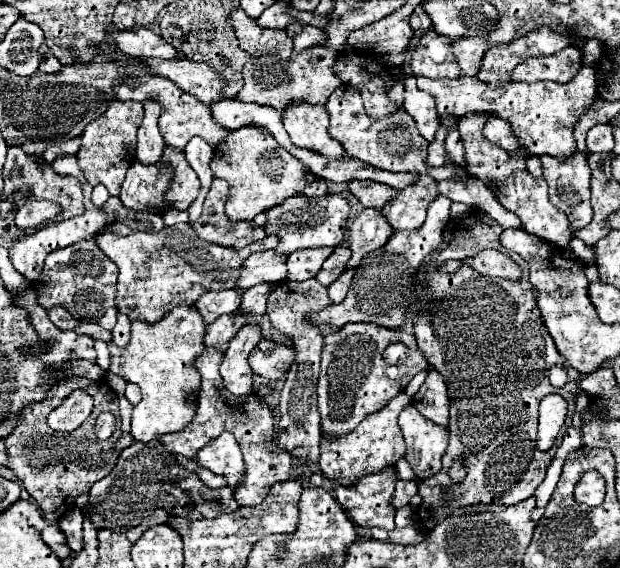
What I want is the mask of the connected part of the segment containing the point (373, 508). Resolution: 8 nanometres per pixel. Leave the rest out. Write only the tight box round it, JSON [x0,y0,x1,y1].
[331,466,397,530]

